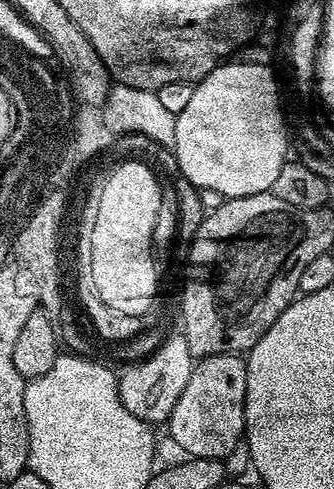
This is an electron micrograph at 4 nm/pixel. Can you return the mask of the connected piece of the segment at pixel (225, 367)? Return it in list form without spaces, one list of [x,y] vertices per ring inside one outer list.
[[[240,355],[207,356],[193,366],[191,379],[179,394],[175,410],[167,421],[169,436],[185,451],[184,455],[199,460],[224,461],[242,443],[245,435],[245,395],[247,370]]]

